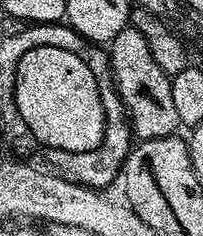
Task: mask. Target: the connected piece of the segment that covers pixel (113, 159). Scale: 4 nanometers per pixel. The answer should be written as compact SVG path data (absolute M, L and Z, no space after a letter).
M82 43L82 46L77 46L76 52L79 57L84 59L84 63L88 63L88 71L94 73L106 116L106 130L104 131L104 139L92 151L77 154L78 165L57 166L56 172L58 176L68 179L72 183L87 185L90 189L102 191L107 188L105 185L112 184L117 177L119 180L120 174L123 172L126 157L132 148L130 119L126 112L126 105L122 102L120 91L114 82L109 52L98 43Z

